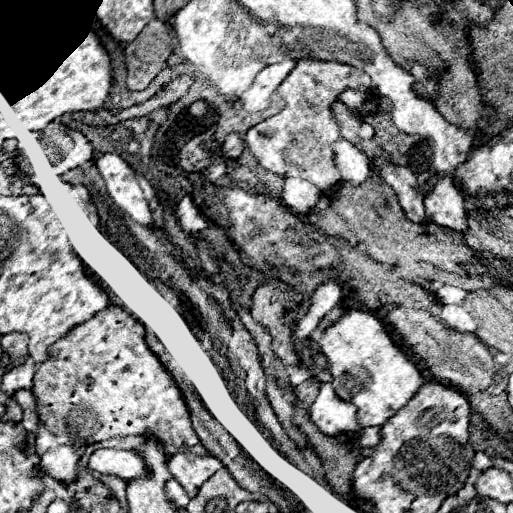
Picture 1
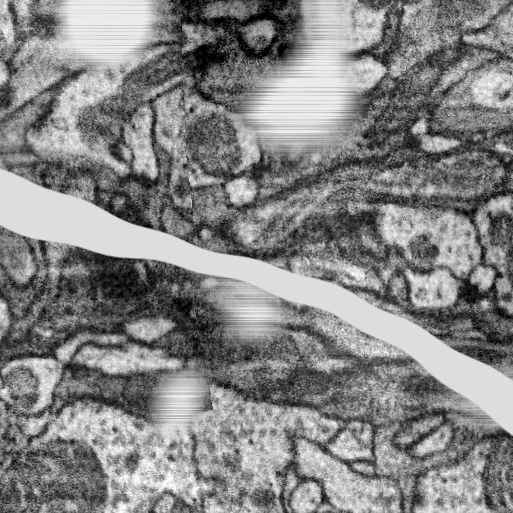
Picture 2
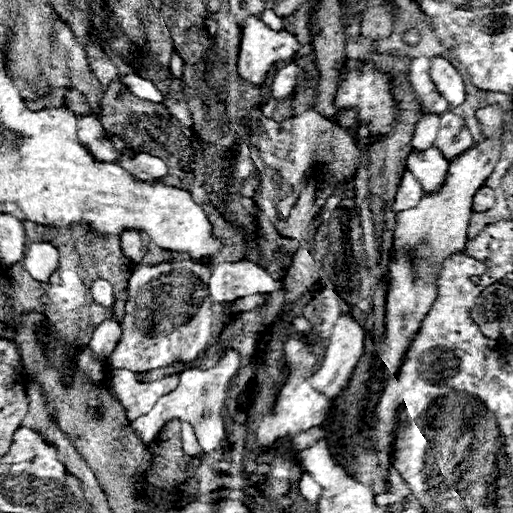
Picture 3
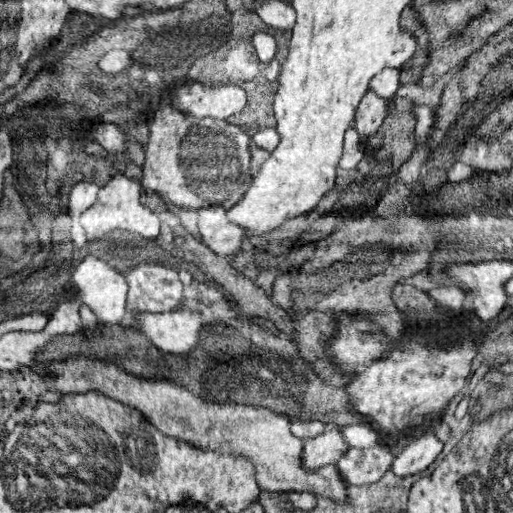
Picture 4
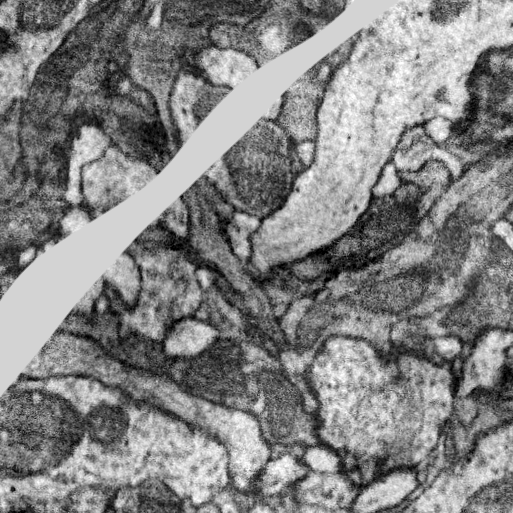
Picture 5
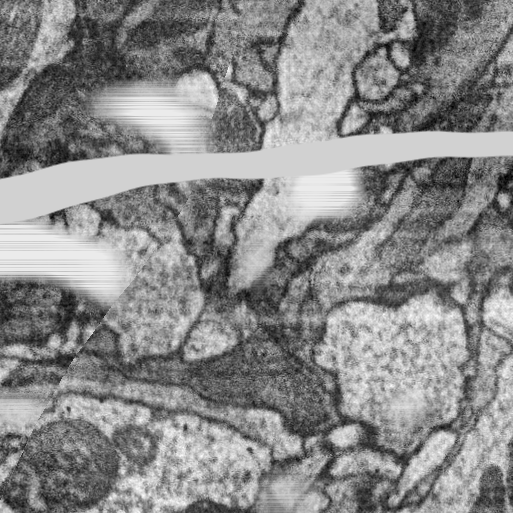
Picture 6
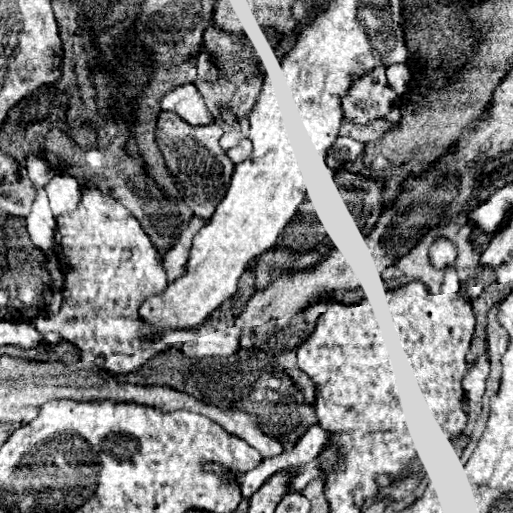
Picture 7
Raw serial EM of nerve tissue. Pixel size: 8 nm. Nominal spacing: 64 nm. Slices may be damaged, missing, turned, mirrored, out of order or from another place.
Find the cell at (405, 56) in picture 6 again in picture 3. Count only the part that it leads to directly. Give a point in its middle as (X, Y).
(95, 137)

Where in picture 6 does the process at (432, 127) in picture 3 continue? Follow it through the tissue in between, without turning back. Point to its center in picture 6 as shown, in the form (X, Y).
(344, 437)

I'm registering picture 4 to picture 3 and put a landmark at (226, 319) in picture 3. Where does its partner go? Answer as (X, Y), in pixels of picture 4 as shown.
(184, 220)

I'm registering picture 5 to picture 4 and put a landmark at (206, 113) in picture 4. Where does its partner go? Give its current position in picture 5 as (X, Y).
(222, 81)

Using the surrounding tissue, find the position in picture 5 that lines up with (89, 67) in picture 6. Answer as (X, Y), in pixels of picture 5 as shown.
(127, 27)

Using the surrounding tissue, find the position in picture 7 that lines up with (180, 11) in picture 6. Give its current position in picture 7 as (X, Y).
(165, 22)

